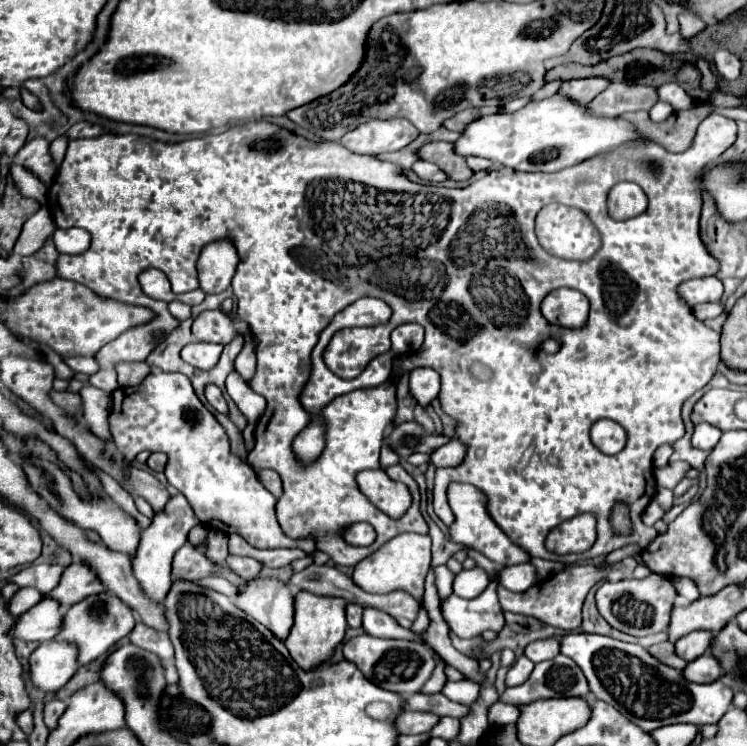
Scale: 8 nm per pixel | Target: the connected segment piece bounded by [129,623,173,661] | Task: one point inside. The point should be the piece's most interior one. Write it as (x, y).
(143, 636)

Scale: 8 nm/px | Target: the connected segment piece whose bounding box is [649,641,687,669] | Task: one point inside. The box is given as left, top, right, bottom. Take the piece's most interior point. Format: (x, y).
(664, 651)

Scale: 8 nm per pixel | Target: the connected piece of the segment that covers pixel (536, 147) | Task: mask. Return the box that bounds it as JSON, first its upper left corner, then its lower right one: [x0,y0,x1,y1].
[453,95,641,171]

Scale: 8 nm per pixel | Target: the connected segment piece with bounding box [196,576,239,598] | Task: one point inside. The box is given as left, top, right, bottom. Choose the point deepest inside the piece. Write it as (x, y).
(218, 584)

